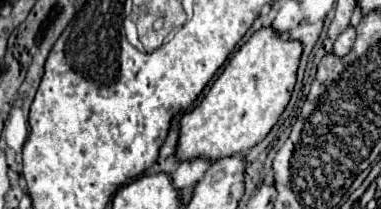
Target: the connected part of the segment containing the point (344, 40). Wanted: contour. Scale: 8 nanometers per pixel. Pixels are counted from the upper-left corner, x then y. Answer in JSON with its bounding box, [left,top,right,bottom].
[333,26,355,56]

